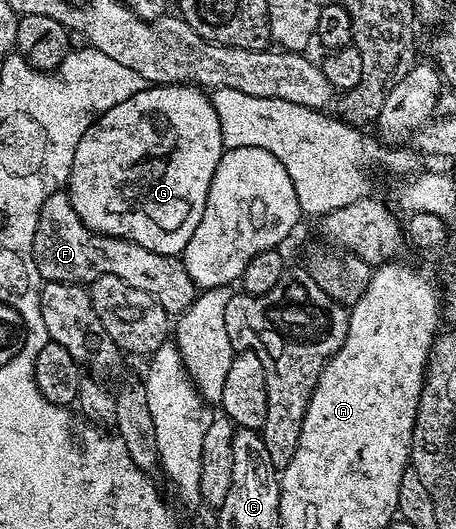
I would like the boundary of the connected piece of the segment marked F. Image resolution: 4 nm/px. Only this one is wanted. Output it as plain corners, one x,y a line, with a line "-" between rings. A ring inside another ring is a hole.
65,191
52,194
48,202
40,206
34,239
34,261
43,281
55,280
86,286
104,274
116,274
116,278
128,282
128,286
136,286
136,290
152,294
152,298
156,298
156,302
160,302
160,306
171,314
185,312
196,295
194,280
177,255
153,253
152,250
144,250
144,246
136,246
136,242
94,232
84,226

